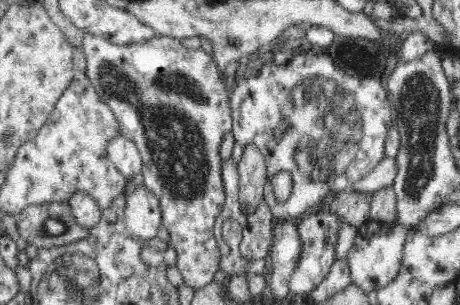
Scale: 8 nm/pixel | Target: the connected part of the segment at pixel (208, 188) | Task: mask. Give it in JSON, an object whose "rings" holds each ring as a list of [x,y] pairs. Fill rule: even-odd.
{"rings":[[[85,33],[81,48],[85,53],[87,61],[86,75],[100,95],[100,98],[108,104],[115,114],[116,120],[119,122],[121,134],[126,138],[134,141],[138,147],[141,159],[142,168],[138,182],[140,182],[148,191],[152,191],[156,195],[156,199],[160,201],[160,209],[162,210],[161,225],[170,233],[170,241],[168,246],[176,249],[176,265],[177,269],[182,273],[183,283],[193,289],[199,289],[211,283],[214,280],[214,274],[218,272],[220,266],[220,257],[223,251],[217,243],[217,239],[213,234],[215,228],[215,220],[222,213],[225,206],[226,196],[223,186],[220,155],[220,143],[226,132],[232,131],[231,106],[229,103],[229,88],[226,87],[225,78],[220,76],[219,69],[215,59],[210,54],[207,54],[203,49],[188,49],[180,43],[180,39],[168,36],[155,35],[154,38],[147,41],[130,44],[128,46],[120,46],[112,44],[108,39]]]}

